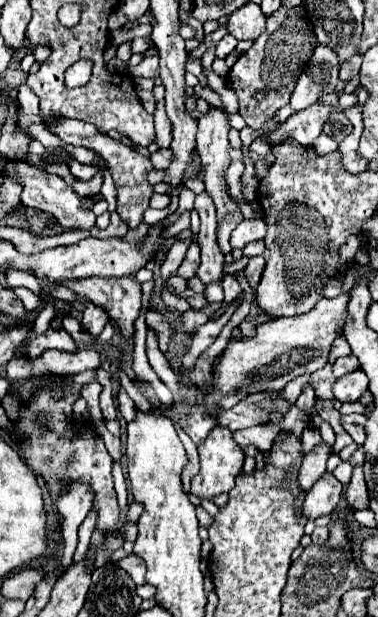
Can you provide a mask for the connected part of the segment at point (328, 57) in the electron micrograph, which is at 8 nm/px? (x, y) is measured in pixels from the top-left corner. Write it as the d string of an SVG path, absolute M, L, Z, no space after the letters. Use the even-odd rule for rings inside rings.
M317 43L309 63L301 71L295 91L291 95L291 107L295 111L301 111L309 105L313 105L321 95L335 91L337 87L337 73L339 73L339 57L337 53L327 47Z

